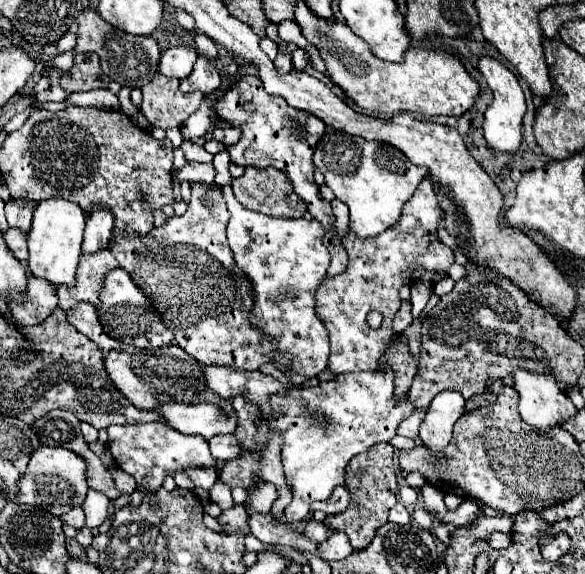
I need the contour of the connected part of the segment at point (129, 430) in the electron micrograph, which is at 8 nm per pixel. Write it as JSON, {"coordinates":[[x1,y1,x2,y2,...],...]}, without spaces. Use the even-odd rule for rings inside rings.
{"coordinates":[[135,423,135,425,111,425,109,451,117,465,137,479,137,489,143,493,157,491,165,475,185,471,191,467,217,467,217,459,209,451,209,443,203,437,183,435,171,429,167,423]]}

